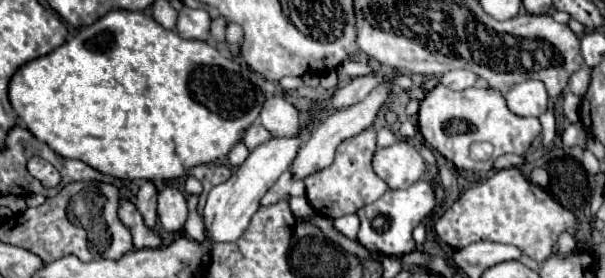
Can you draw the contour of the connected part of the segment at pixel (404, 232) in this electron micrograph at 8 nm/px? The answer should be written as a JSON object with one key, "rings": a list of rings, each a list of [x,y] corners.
{"rings":[[[417,181],[409,189],[389,189],[377,199],[375,203],[361,207],[357,211],[361,219],[361,229],[359,229],[359,243],[367,249],[373,249],[381,255],[407,255],[415,249],[415,241],[411,237],[415,225],[421,223],[423,217],[427,217],[435,207],[435,193],[433,185],[429,181]]]}

